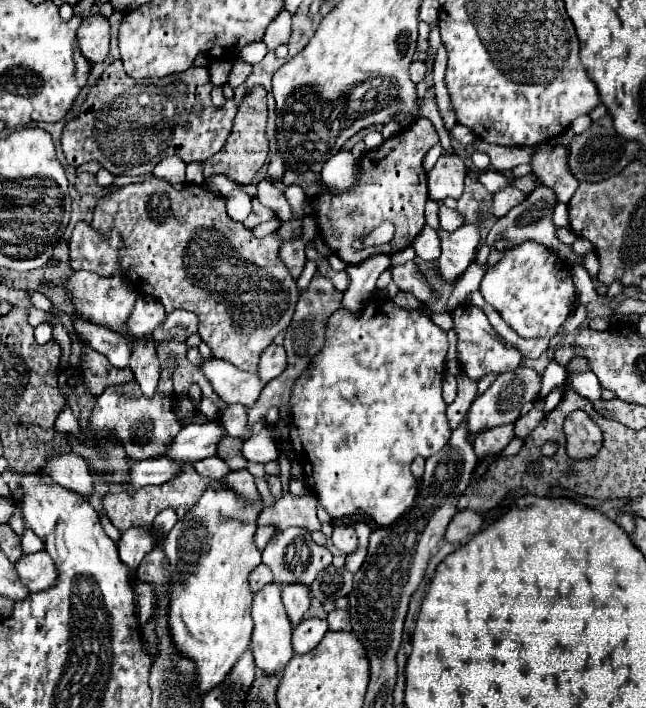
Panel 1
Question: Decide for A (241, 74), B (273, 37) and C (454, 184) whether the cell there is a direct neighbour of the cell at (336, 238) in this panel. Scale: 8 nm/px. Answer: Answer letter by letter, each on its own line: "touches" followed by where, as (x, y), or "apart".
A: apart
B: apart
C: touches (427, 186)

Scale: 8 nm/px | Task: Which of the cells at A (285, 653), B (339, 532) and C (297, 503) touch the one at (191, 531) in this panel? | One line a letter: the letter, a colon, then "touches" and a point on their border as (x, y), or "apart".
A: touches (252, 620)
B: apart
C: touches (258, 514)

